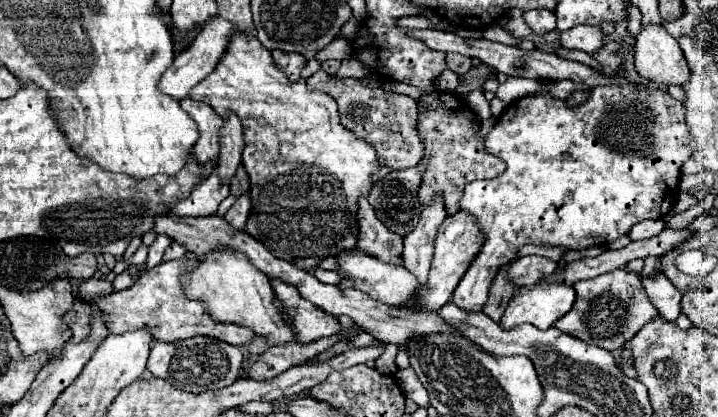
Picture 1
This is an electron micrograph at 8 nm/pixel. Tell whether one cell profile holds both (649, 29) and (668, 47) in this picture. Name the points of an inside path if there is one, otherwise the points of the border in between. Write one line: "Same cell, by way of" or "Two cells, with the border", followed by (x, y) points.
Same cell, by way of (659, 38)

